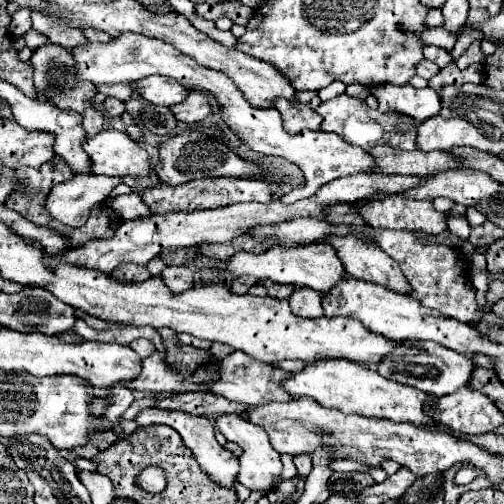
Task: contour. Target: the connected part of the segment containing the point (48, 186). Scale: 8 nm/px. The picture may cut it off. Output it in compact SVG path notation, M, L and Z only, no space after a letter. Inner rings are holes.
M54 155L52 161L44 163L42 167L28 167L16 171L16 181L24 183L24 189L16 189L6 205L26 217L28 221L34 221L36 225L48 225L50 217L44 209L44 197L52 191L54 185L64 183L64 179L72 179L74 173L68 169L62 157Z

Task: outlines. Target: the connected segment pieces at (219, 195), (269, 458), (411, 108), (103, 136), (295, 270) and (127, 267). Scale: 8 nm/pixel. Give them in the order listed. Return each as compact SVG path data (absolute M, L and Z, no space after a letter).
M216 177L216 179L200 179L190 181L178 187L162 185L154 189L146 189L142 195L144 203L152 209L152 213L168 213L168 211L198 211L198 209L218 209L228 207L244 201L256 201L256 203L270 203L272 193L270 185L258 179L234 179L234 177Z
M220 415L216 419L216 427L220 429L220 433L228 441L234 441L244 451L240 455L240 459L238 459L240 461L238 483L242 483L244 487L248 487L252 491L270 491L274 487L274 479L282 471L282 461L280 461L280 453L270 445L270 439L268 439L266 431L260 425L254 425L254 423L246 421L246 419L242 419L240 415Z
M378 85L370 89L380 113L404 113L422 123L440 111L440 97L434 89L414 89L412 85Z
M102 129L94 137L86 137L82 147L92 161L94 175L140 177L150 173L148 153L118 129Z
M330 243L304 245L304 247L272 247L260 255L240 251L226 263L226 269L222 269L222 271L226 275L234 275L234 277L250 275L250 277L256 277L258 281L270 279L274 283L290 283L290 285L298 285L298 287L310 287L320 293L326 293L328 289L332 289L332 285L336 285L336 281L342 281L342 277L346 275L344 265L338 259L336 249Z
M124 263L120 265L112 277L120 279L120 281L146 281L150 277L146 265L132 265L132 263Z

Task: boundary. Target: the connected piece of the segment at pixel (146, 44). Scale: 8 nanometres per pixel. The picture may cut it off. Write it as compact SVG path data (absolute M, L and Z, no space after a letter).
M124 33L116 37L110 43L88 43L84 47L72 49L72 55L76 59L76 69L78 69L78 79L92 81L94 85L98 83L132 83L138 79L144 79L148 75L164 75L180 81L186 89L190 91L206 91L210 93L218 107L224 123L232 129L232 133L252 151L258 151L262 155L278 155L294 165L298 165L306 177L306 187L302 191L290 191L288 195L280 198L284 204L292 204L298 199L306 199L312 193L316 193L318 187L324 183L354 175L354 173L366 173L374 167L374 159L364 151L354 145L348 145L342 141L340 135L336 133L322 133L322 131L300 131L300 133L288 133L282 125L282 115L270 107L270 109L258 109L252 107L244 95L224 77L224 73L216 73L204 65L198 65L192 57L176 51L172 45L160 41L160 39L150 39L144 35L136 33Z

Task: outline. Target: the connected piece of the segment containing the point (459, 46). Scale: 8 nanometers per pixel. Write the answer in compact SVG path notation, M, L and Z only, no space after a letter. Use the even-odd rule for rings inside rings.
M470 29L470 31L460 33L458 43L456 43L454 51L452 51L452 57L454 57L454 59L458 59L458 57L464 53L464 49L466 49L466 47L468 47L468 45L470 45L474 39L482 39L482 33L480 33L480 31L476 33L476 29Z

